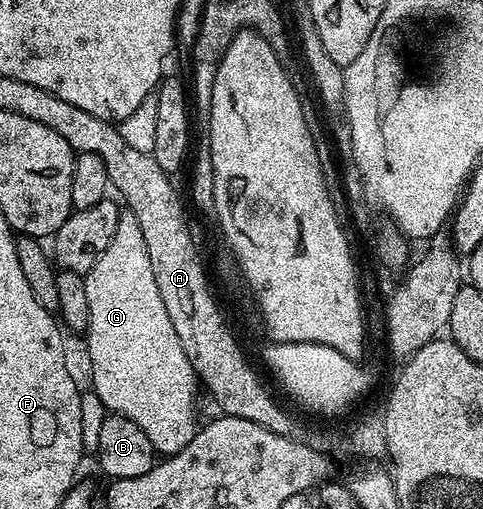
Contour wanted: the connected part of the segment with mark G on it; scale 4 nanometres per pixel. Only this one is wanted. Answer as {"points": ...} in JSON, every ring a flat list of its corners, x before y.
{"points":[[130,214,120,215,117,230,113,234,109,246,85,274,85,298,89,298,89,322,85,329,87,356,91,359,91,384,95,387,96,398,107,407,106,411,108,413,124,416,133,422,137,422,137,426,141,426,141,430,145,430,145,434,149,434,149,442,153,442,156,453,169,457,182,450,185,446,189,446,189,442,197,431,197,423,195,424,197,377,191,365,191,359,188,358,181,346,181,338,177,338,177,330,173,330,173,322,169,322,169,314,165,311,165,302,161,302,161,293,158,292,157,282,153,278,153,266,149,262,149,250,145,250,145,238,141,234,141,226,135,216]]}

